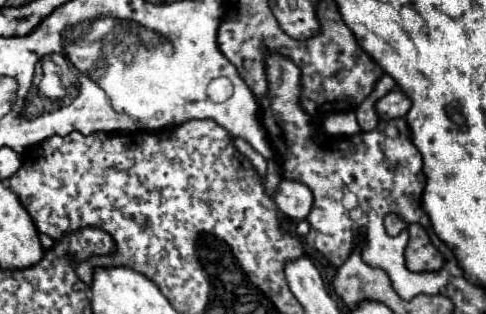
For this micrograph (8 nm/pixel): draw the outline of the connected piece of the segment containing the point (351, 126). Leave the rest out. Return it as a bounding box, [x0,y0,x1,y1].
[322,111,360,137]

